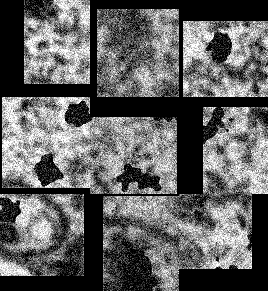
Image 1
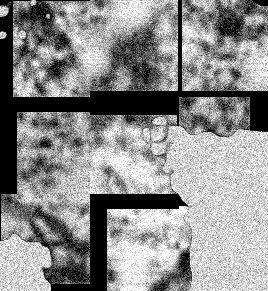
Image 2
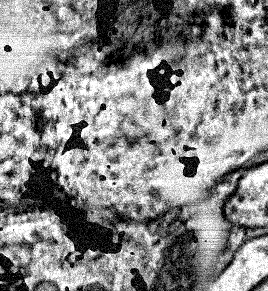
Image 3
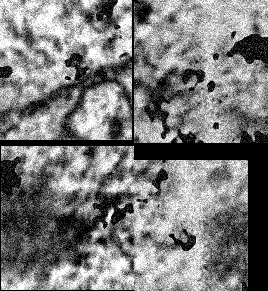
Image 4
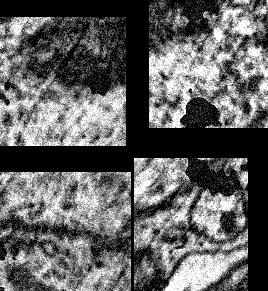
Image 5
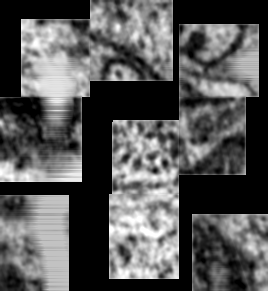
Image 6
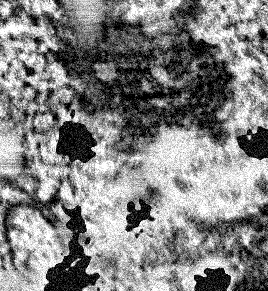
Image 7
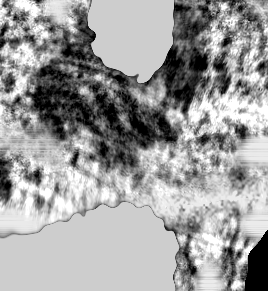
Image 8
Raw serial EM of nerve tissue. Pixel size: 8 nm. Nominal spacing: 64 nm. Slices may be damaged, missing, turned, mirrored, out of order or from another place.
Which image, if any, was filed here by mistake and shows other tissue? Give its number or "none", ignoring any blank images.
none

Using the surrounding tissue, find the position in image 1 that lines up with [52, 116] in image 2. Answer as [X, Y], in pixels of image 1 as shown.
[51, 76]

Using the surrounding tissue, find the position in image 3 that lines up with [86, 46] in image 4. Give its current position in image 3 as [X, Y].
[249, 122]

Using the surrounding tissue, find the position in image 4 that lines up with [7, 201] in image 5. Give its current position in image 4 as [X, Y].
[147, 59]

